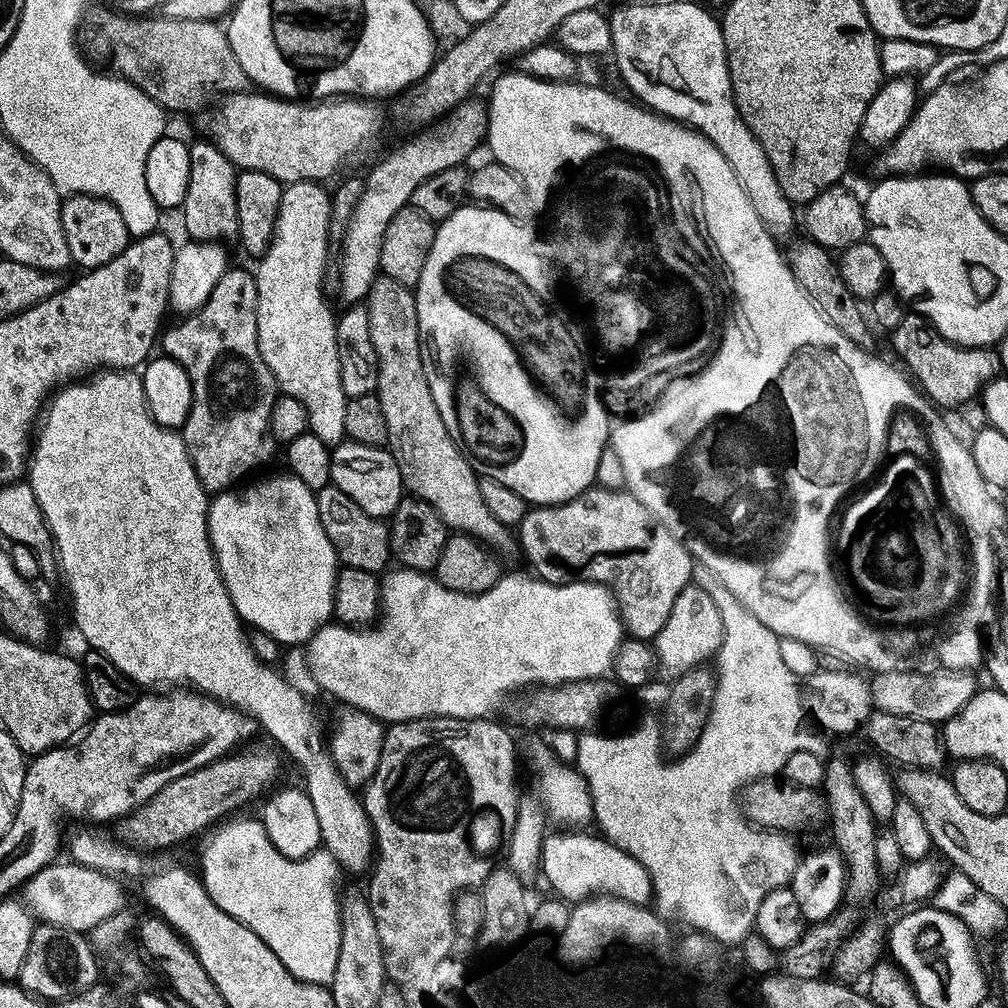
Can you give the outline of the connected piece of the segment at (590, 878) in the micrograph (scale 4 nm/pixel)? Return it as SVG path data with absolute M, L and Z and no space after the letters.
M568 830L565 836L549 835L544 841L544 850L540 855L540 869L542 876L548 879L551 890L559 899L567 902L583 902L591 900L597 894L617 896L626 902L647 905L653 899L652 878L642 862L619 848L603 835L591 836L588 830Z

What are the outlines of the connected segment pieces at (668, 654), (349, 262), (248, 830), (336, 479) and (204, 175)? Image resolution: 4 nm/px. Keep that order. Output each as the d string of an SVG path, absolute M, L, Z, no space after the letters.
M689 582L682 590L682 594L674 598L674 610L670 610L670 618L666 618L666 626L662 626L654 641L656 647L654 656L660 674L662 670L663 676L668 680L680 679L691 669L711 661L719 653L723 637L722 614L718 614L718 606L714 606L714 598L710 598L706 590Z
M467 98L461 101L456 108L453 108L439 122L433 123L426 133L422 132L418 136L408 140L405 144L400 144L389 156L384 156L372 168L369 176L363 177L364 189L350 214L350 222L346 226L346 234L340 248L340 296L348 306L356 306L367 297L368 291L372 289L372 283L378 279L380 269L380 255L382 254L383 235L386 234L387 227L391 219L399 211L409 207L414 190L426 182L426 178L434 178L441 170L461 167L465 163L464 159L475 150L476 147L485 143L488 134L488 109L485 101L477 98Z
M259 819L227 820L219 825L221 828L205 842L204 849L200 852L198 875L204 881L206 894L210 894L218 910L230 914L230 918L258 934L258 938L270 946L282 966L286 966L286 970L290 970L296 980L302 980L305 984L331 985L340 949L342 896L341 893L336 893L336 883L342 877L340 865L329 852L323 850L314 851L301 860L291 860L275 848Z
M345 439L344 443L332 448L330 462L331 487L342 490L357 506L362 506L366 514L381 518L391 517L406 495L404 479L398 470L398 462L387 447L359 444Z
M200 140L200 148L193 144L190 148L190 177L186 188L186 198L180 207L182 222L186 236L193 241L207 241L221 237L220 234L235 235L239 229L237 218L236 189L237 169L234 164L214 145L204 148L204 140Z

